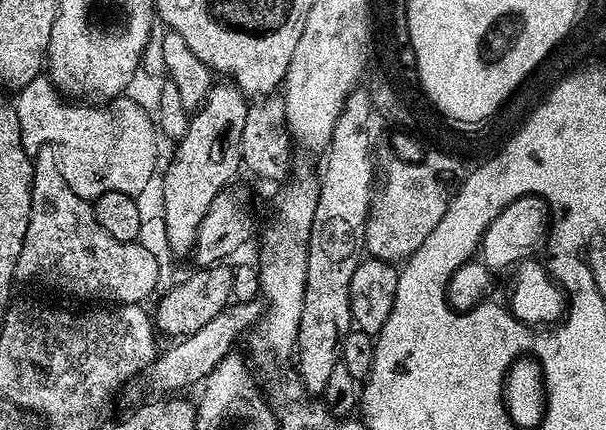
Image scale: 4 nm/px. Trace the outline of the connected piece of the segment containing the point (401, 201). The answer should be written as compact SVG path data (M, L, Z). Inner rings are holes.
M381 152L378 156L379 169L384 172L384 188L380 198L371 199L369 218L366 221L366 245L365 249L371 257L384 259L386 262L402 262L414 254L416 248L420 246L428 238L432 229L436 228L447 206L444 205L444 192L438 186L438 182L432 178L432 164L434 170L444 165L444 168L454 168L453 160L445 160L445 156L440 154L428 159L424 166L410 166L410 164L402 164L398 160L392 158L392 154Z

